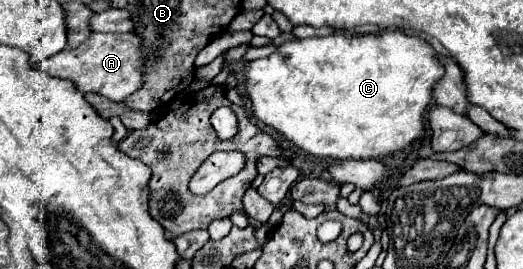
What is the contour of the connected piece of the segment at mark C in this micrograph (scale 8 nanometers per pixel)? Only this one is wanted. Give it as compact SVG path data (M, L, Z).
M388 30L379 34L363 34L363 35L326 35L326 37L310 37L310 39L292 39L292 41L284 41L272 55L250 61L244 69L246 81L246 95L252 103L252 113L256 119L260 119L262 123L274 127L278 133L282 133L288 141L292 141L296 147L304 149L306 153L312 155L320 155L320 157L332 157L332 159L378 159L378 157L386 157L392 153L398 153L406 147L410 147L414 141L424 137L424 113L430 105L432 99L432 87L434 83L440 79L440 73L444 73L442 65L436 61L434 57L434 49L418 39L418 37L410 37L404 35L400 31Z

